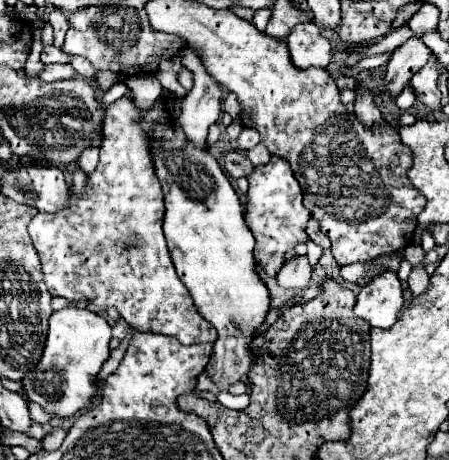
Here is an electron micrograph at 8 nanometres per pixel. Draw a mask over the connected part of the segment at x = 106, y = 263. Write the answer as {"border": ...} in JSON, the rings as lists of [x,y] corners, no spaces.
{"border":[[[163,90],[163,94],[145,114],[141,114],[141,110],[135,106],[129,94],[115,100],[105,112],[99,166],[87,178],[83,196],[79,198],[71,192],[69,206],[57,214],[39,212],[29,224],[29,234],[31,234],[33,246],[37,248],[41,256],[45,284],[53,296],[63,296],[69,302],[89,300],[101,310],[115,306],[121,318],[125,318],[127,324],[133,326],[135,330],[175,336],[185,346],[201,344],[201,342],[213,344],[217,340],[217,330],[205,318],[201,318],[201,314],[195,310],[189,290],[185,288],[185,284],[179,280],[175,272],[175,266],[171,262],[171,252],[167,248],[165,234],[163,234],[165,202],[163,202],[161,182],[153,166],[151,132],[155,124],[165,126],[173,122],[167,108],[167,96],[169,96],[169,90]]]}

